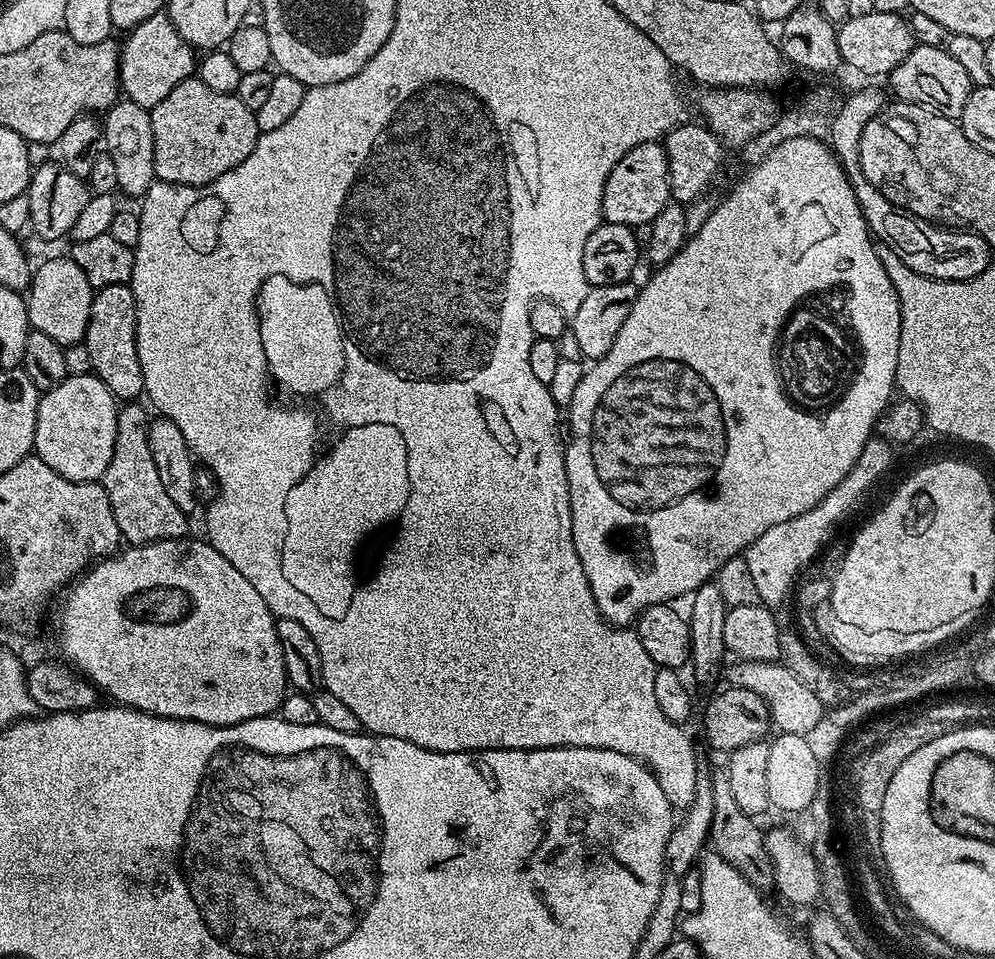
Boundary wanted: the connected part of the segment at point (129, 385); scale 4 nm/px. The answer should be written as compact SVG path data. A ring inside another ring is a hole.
M131 284L106 286L93 295L90 322L82 343L90 350L92 372L117 401L136 402L145 395L142 366L138 362L136 303Z

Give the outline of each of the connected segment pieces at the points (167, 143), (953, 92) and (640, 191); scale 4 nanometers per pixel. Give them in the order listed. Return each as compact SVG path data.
M189 78L178 82L158 106L150 109L152 113L152 129L154 130L154 170L156 180L165 180L171 184L186 186L202 186L222 178L226 170L234 170L238 162L242 162L254 150L256 139L260 136L256 113L246 110L242 102L234 94L218 94L218 90L210 90L199 78Z
M916 46L912 53L901 62L890 74L892 88L897 92L901 101L910 104L921 104L941 112L944 116L959 118L962 106L966 106L968 93L972 91L973 84L962 70L962 66L954 58L950 58L947 47Z
M655 140L642 142L642 146L634 146L634 150L630 150L614 170L610 170L610 178L604 179L600 215L603 223L625 224L634 229L639 223L652 223L654 218L658 218L670 202L671 195L663 143Z

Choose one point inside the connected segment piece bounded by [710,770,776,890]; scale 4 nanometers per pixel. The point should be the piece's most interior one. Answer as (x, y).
(738, 840)

